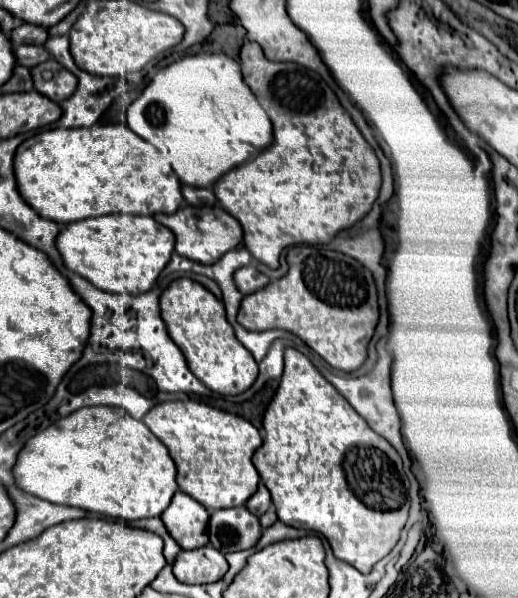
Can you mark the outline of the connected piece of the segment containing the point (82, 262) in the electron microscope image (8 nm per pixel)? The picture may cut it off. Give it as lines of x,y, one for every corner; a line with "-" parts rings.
101,215
65,225
57,237
57,249
65,265
85,277
101,291
109,293
141,293
149,291
171,261
175,235
153,217
143,215

